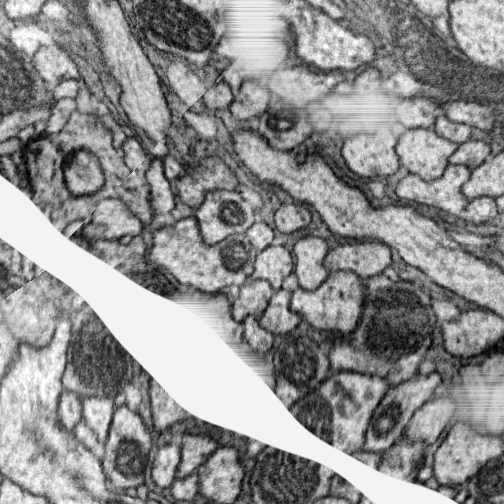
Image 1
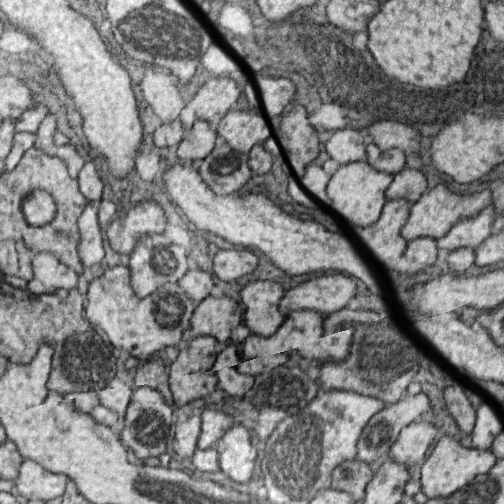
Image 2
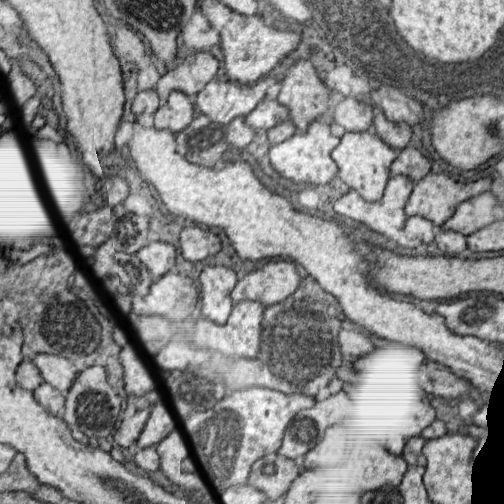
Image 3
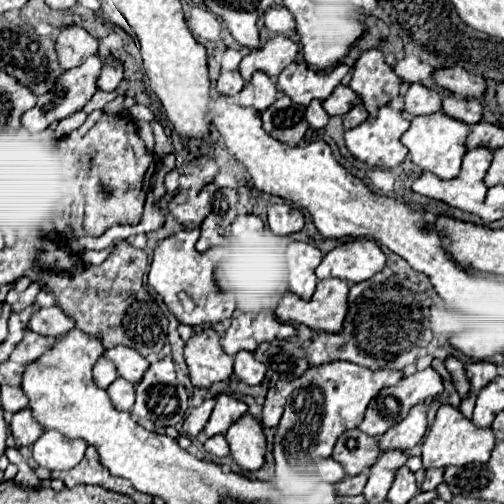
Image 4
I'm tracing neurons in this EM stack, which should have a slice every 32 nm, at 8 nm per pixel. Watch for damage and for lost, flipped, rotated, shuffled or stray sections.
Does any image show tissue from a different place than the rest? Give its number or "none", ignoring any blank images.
none

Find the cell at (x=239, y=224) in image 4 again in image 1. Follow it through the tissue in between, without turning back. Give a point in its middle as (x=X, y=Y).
(x=262, y=236)

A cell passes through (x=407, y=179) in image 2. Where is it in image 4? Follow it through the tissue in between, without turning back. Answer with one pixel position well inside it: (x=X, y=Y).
(x=483, y=136)

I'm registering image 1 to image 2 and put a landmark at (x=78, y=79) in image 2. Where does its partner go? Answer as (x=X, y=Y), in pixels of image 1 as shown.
(x=110, y=54)

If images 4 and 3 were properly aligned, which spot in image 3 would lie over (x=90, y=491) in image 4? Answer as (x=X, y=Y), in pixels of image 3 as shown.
(x=19, y=497)

